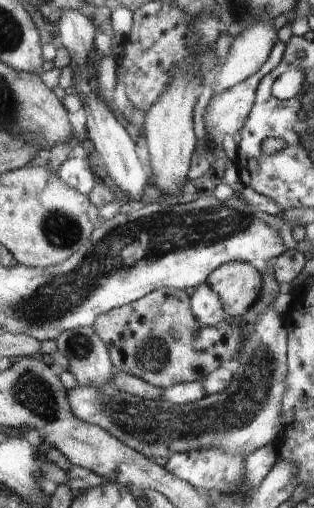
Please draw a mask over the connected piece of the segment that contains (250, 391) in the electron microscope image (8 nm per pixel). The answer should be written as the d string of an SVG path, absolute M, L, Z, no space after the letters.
M274 304L261 314L261 318L255 324L255 330L245 336L243 344L239 348L239 354L234 360L234 374L225 388L225 392L207 395L198 402L187 405L171 404L165 400L146 400L132 397L131 394L117 391L112 382L107 382L99 388L93 386L81 386L77 384L73 390L67 390L67 400L73 414L83 420L99 426L108 434L111 434L129 448L143 454L143 457L155 459L156 457L171 458L179 452L191 452L191 450L207 450L207 448L219 448L225 454L249 455L267 444L273 443L281 432L281 400L285 394L285 376L287 376L287 336L286 320L281 318L274 310Z

